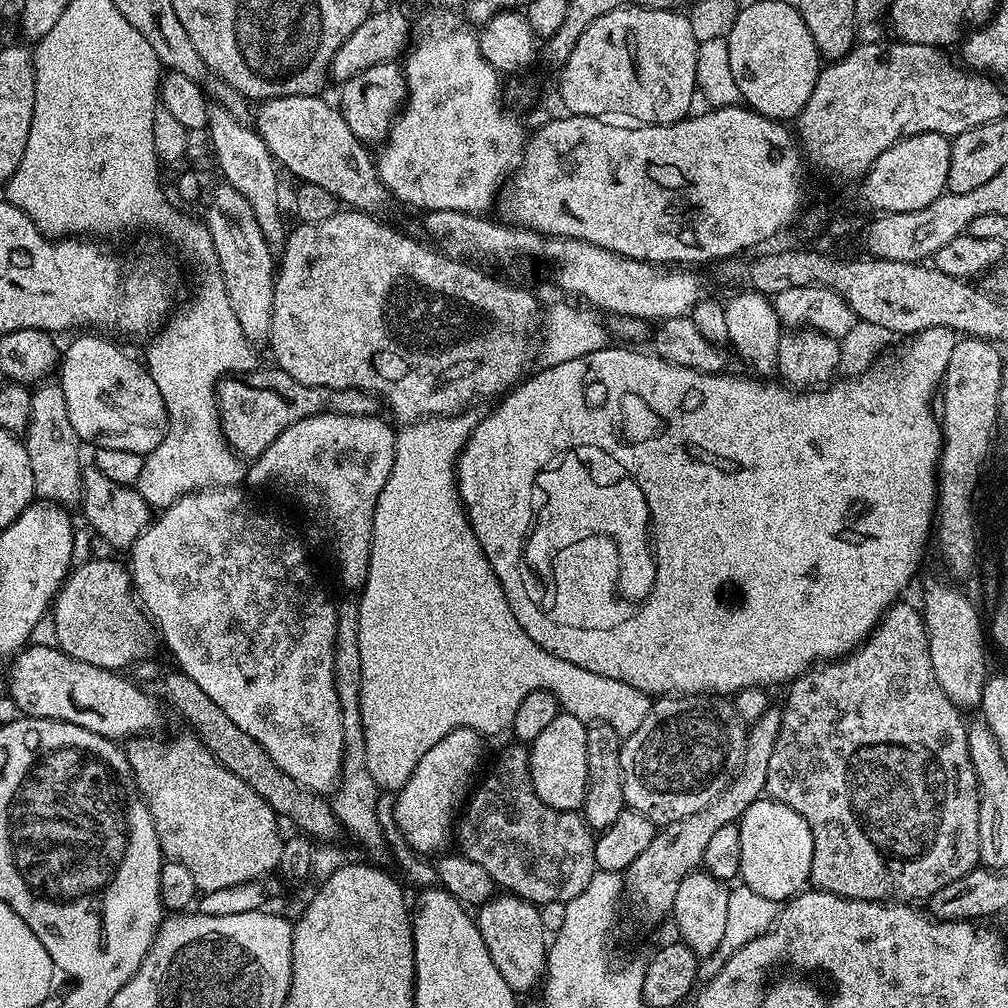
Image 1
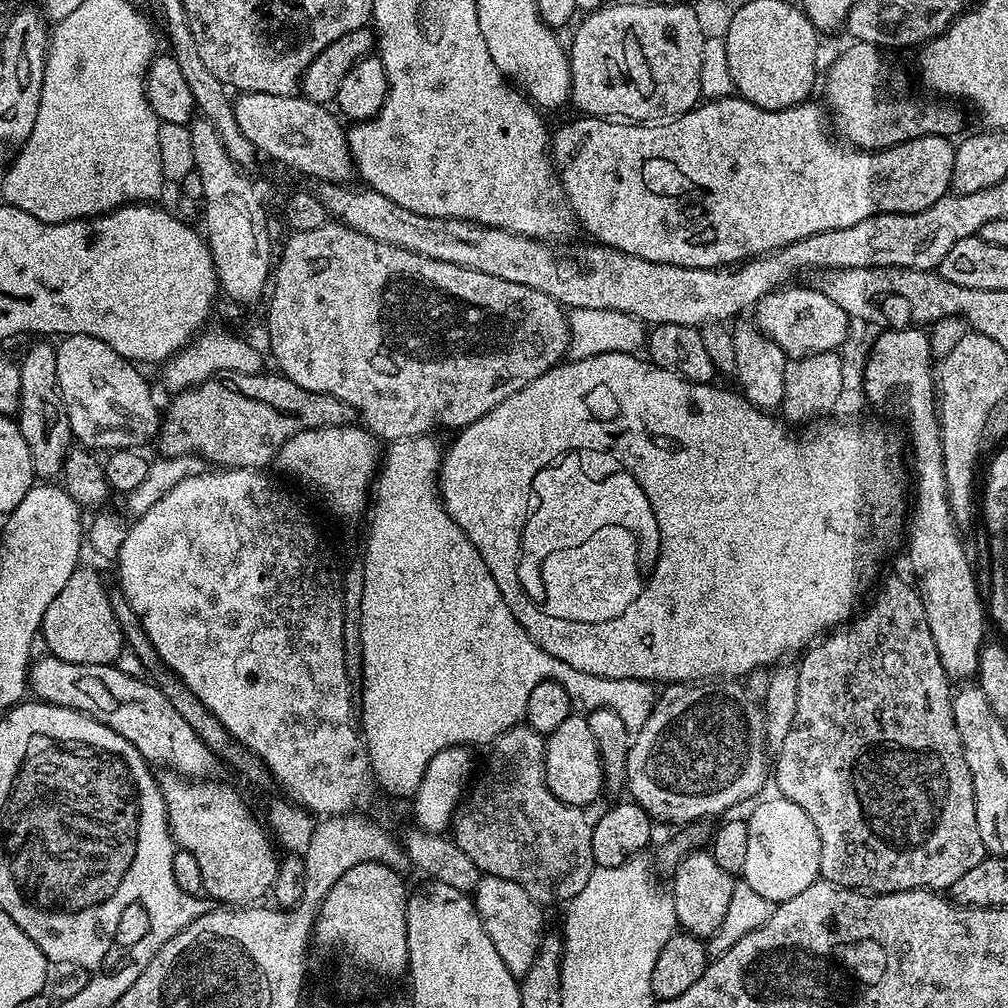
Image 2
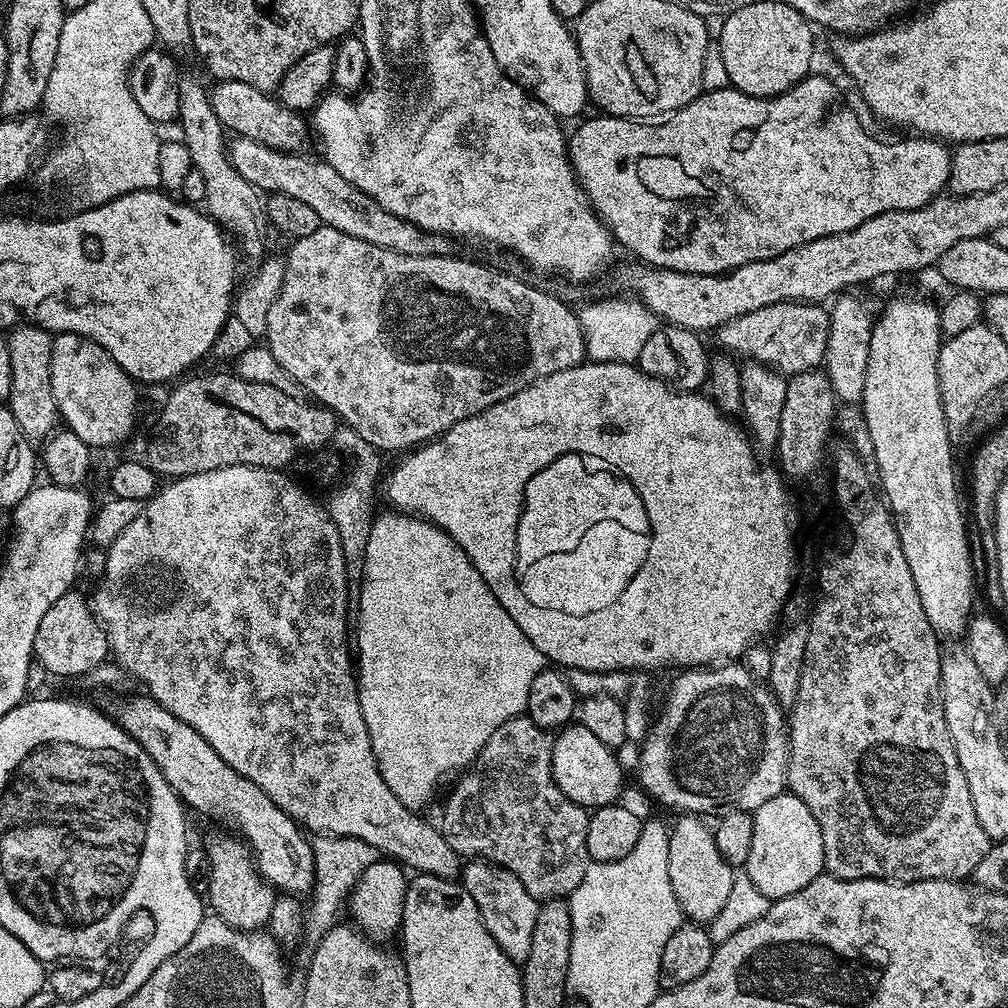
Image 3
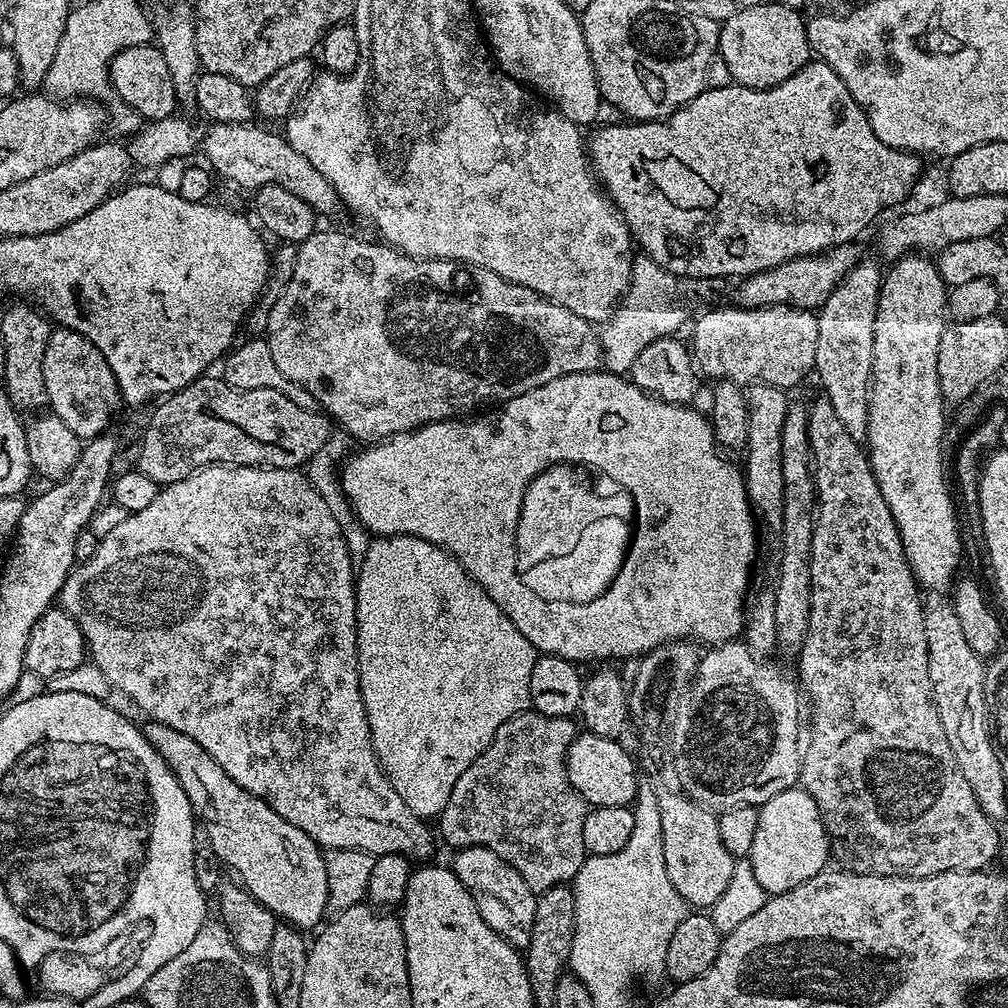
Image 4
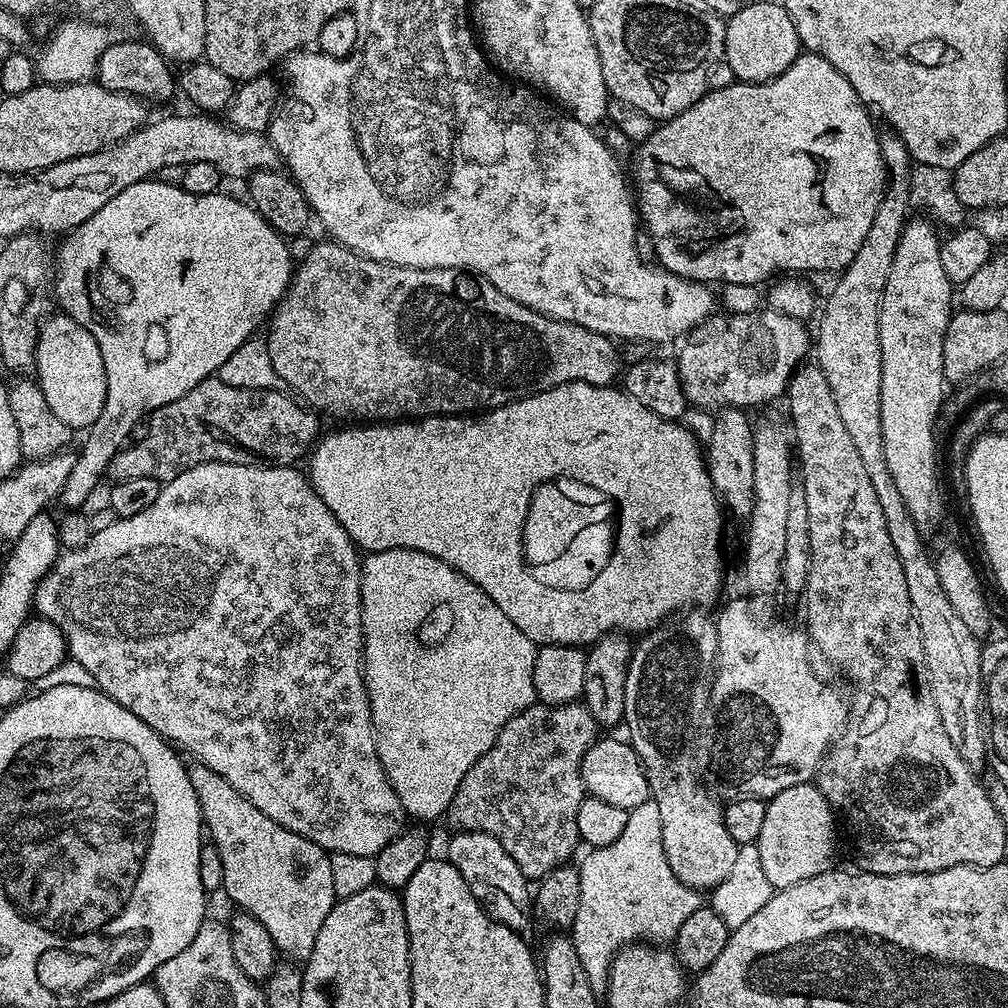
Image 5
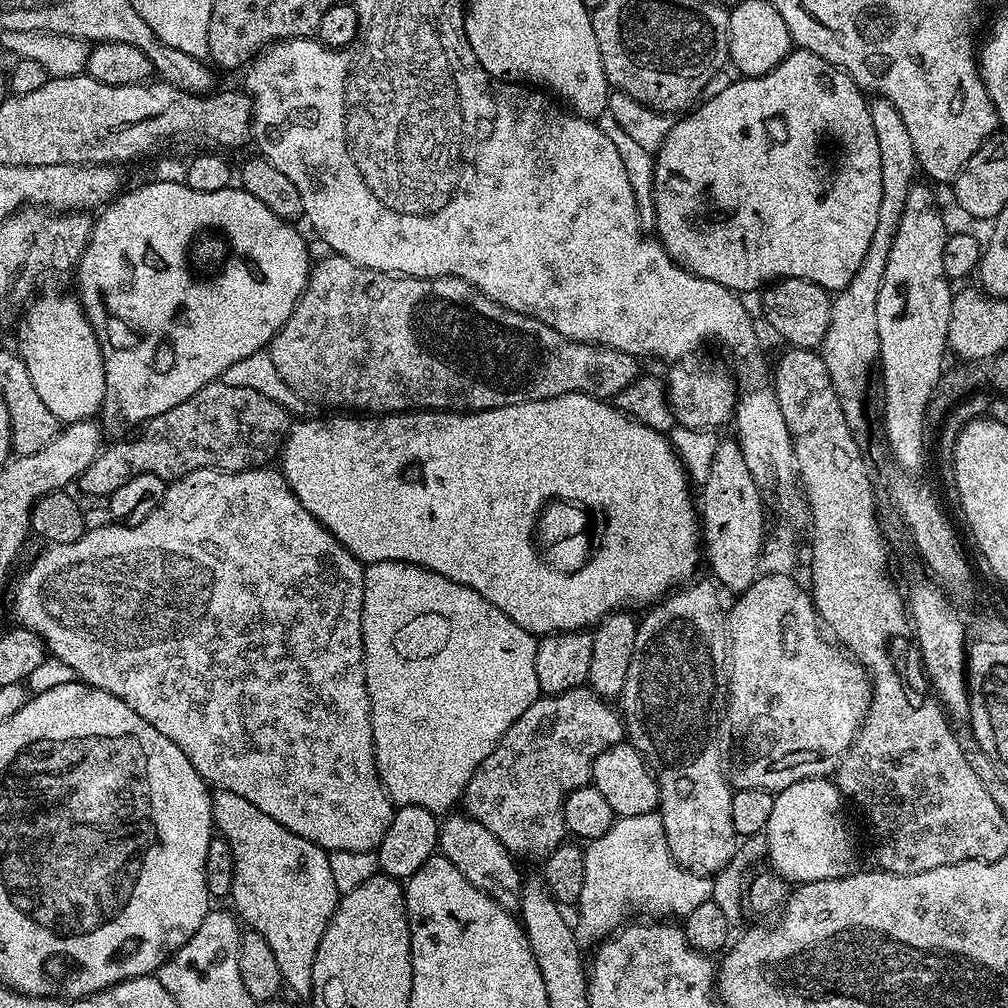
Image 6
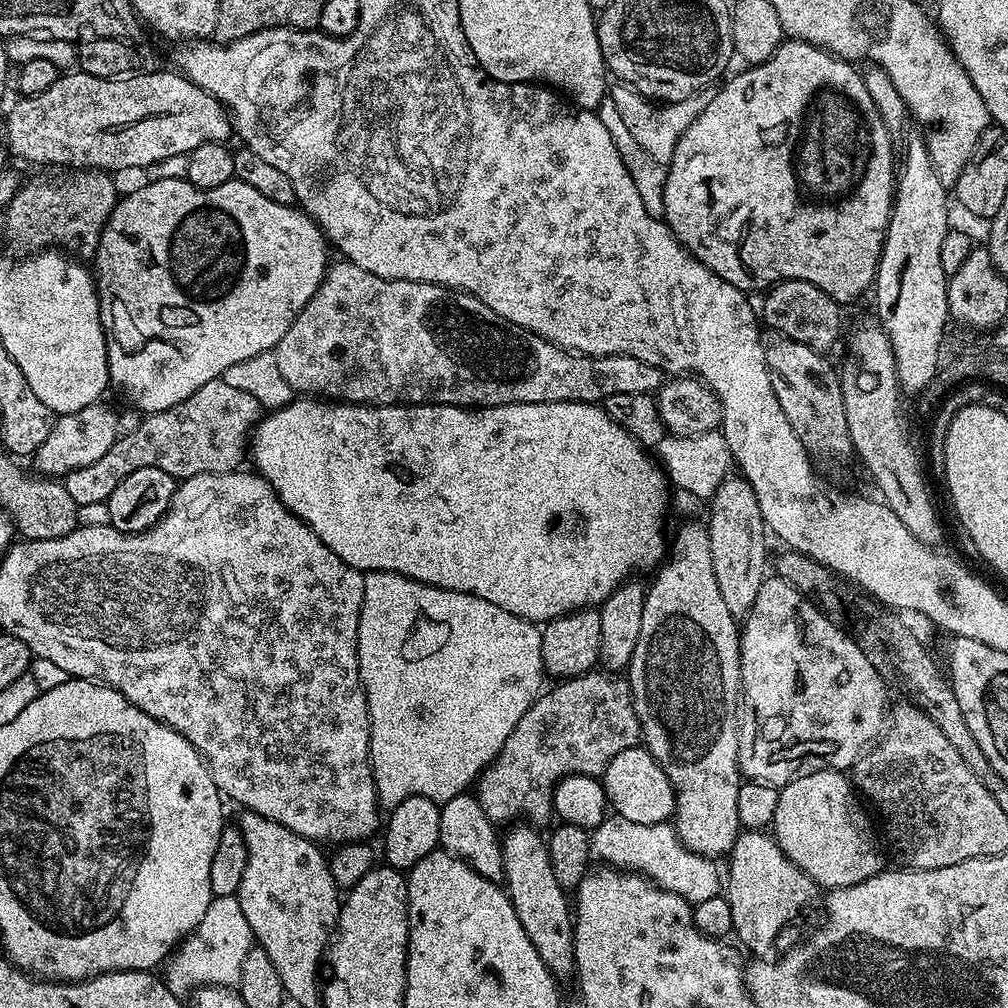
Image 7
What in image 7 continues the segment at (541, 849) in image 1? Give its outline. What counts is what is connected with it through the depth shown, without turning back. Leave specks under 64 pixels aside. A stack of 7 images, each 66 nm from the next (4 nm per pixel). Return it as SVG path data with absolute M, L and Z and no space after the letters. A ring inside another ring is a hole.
M593 670L555 686L557 688L552 688L549 692L547 689L532 703L530 710L522 714L518 726L514 726L510 738L506 738L502 750L478 777L474 795L493 822L512 820L508 822L524 821L532 826L541 826L548 819L553 819L552 790L557 782L567 776L603 777L614 754L622 754L622 750L630 750L641 743L640 723L632 705L632 691L627 679Z

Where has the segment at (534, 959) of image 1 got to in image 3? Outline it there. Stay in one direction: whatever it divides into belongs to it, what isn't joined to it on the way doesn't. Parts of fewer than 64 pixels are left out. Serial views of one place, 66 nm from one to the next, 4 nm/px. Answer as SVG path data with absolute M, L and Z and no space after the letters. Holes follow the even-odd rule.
M469 859L462 868L462 883L470 898L474 898L478 914L494 942L502 946L511 960L522 962L526 954L530 954L530 938L534 938L534 922L538 922L540 904L529 894L526 886L510 874L510 870L491 864L489 860Z

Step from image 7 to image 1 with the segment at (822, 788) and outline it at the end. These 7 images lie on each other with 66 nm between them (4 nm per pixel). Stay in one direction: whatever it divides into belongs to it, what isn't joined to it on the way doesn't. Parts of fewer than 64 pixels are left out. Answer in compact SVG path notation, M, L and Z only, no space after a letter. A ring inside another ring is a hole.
M761 798L746 808L738 823L741 835L739 877L743 885L759 896L777 902L797 895L809 883L808 875L814 858L814 838L810 826L806 826L806 818L784 803Z

